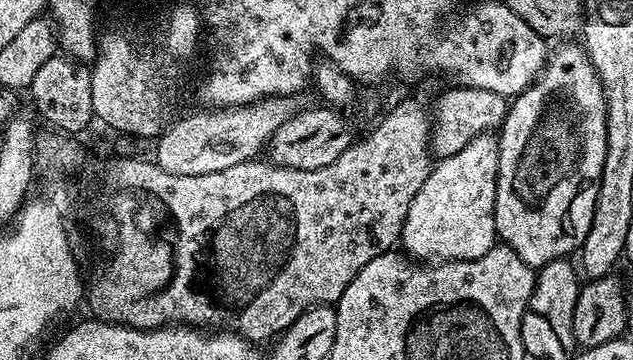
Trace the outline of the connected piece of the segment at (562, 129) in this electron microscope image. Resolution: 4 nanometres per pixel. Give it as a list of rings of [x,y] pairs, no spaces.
[[[560,43],[556,50],[548,57],[544,70],[536,77],[536,82],[529,89],[524,89],[515,98],[511,98],[508,114],[504,124],[498,130],[500,143],[500,154],[498,155],[498,175],[496,176],[496,235],[503,244],[510,246],[526,264],[539,267],[567,258],[575,254],[581,248],[590,231],[590,223],[594,219],[594,203],[598,199],[599,179],[602,175],[602,167],[606,163],[606,103],[604,102],[604,88],[590,63],[588,53],[584,50],[583,44],[568,45],[572,43]]]

